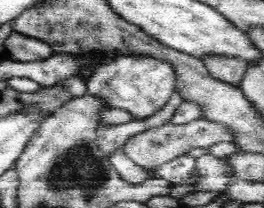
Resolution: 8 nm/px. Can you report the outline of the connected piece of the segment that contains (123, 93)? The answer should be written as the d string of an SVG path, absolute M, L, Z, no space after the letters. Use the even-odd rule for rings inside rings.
M150 56L118 57L104 61L87 80L88 94L104 102L106 106L126 110L134 120L144 120L164 108L176 88L176 73L166 61Z

